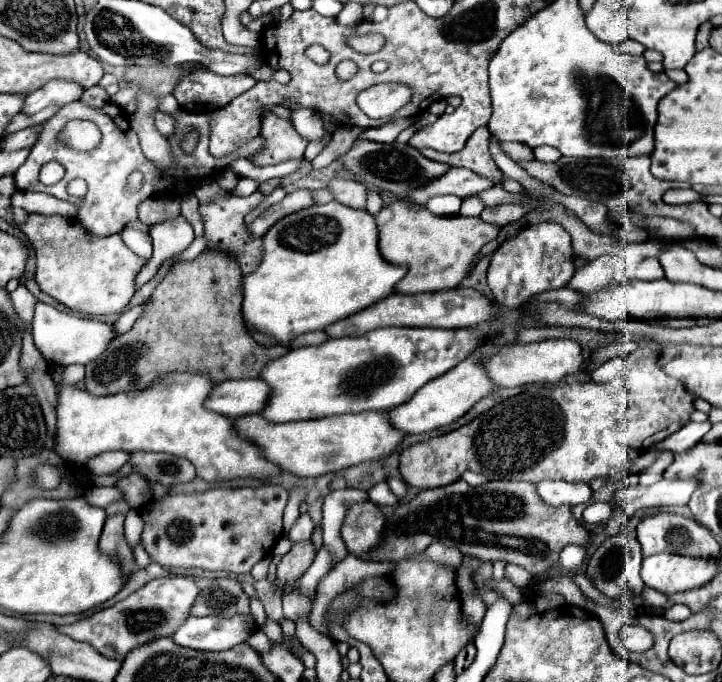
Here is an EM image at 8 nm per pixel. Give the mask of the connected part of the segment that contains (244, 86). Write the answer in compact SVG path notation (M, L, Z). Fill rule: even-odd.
M196 68L178 80L174 98L182 110L188 112L212 112L230 104L236 96L250 90L254 82L248 82L248 75L222 76Z

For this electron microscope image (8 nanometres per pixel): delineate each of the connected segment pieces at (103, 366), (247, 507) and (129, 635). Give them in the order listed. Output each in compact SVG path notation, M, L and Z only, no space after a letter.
M206 250L192 262L174 264L168 276L156 286L152 298L146 302L144 316L134 324L132 330L118 336L110 348L96 358L92 364L86 364L86 392L92 396L108 396L128 390L144 390L152 384L158 374L164 372L210 372L216 384L226 380L240 380L240 378L258 378L264 364L274 358L280 358L288 352L286 346L272 346L262 348L254 342L248 334L244 320L240 316L240 280L242 272L234 258L224 252Z
M266 482L260 488L212 488L212 490L206 490L206 492L196 492L196 494L172 494L172 496L166 496L162 500L152 500L148 506L144 506L140 510L140 516L144 518L142 542L144 542L146 552L150 554L150 558L154 562L158 562L160 566L166 566L166 568L182 566L182 568L226 570L226 572L232 572L232 574L248 574L258 560L266 558L272 552L272 546L276 544L276 538L282 536L282 512L286 508L286 500L288 500L288 490L284 490L280 484L272 484L272 482Z
M166 576L156 578L130 594L126 600L116 602L110 608L102 608L94 612L92 616L86 616L74 624L68 626L54 626L60 634L66 634L70 638L76 638L80 642L90 642L100 654L108 658L122 660L132 648L138 648L140 644L148 644L156 638L172 636L172 632L186 622L190 616L190 608L196 602L200 594L198 584L192 578L186 576Z

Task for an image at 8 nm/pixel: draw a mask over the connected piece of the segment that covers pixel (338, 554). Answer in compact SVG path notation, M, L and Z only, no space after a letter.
M348 488L348 490L334 490L330 496L324 498L324 520L322 520L322 534L324 534L324 546L334 554L334 560L340 562L344 558L344 540L340 538L340 528L344 522L344 516L352 504L368 500L368 494L360 488Z

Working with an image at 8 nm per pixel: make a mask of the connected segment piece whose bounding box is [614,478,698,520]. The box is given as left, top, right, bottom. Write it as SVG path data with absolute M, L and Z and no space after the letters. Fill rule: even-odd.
M660 480L652 486L626 486L620 488L614 498L630 520L638 510L646 508L666 508L684 506L692 492L696 490L696 480Z

